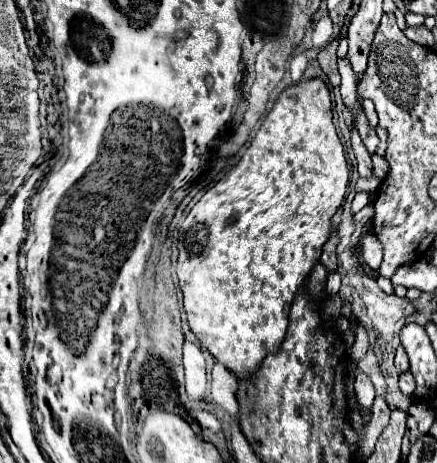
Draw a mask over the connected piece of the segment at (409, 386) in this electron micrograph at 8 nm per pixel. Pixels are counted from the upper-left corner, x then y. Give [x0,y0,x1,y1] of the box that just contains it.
[399,371,415,395]

